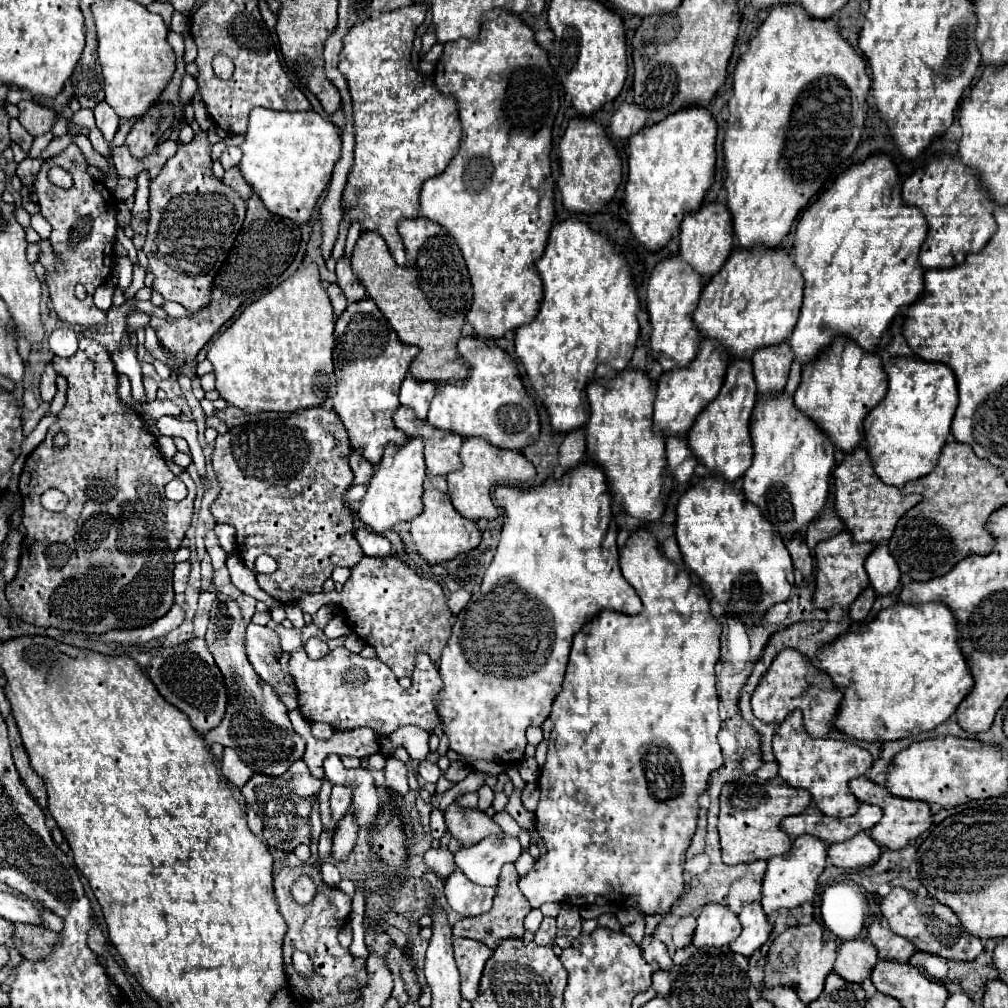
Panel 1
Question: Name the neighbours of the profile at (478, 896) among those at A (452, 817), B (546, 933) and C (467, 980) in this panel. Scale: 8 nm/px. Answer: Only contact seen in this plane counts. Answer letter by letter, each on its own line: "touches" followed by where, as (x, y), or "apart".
A: apart
B: apart
C: apart

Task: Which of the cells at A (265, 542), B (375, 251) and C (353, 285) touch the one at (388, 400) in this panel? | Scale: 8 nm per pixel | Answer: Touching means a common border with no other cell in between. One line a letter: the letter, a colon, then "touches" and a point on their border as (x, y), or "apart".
A: touches (344, 427)
B: touches (395, 331)
C: touches (357, 300)

